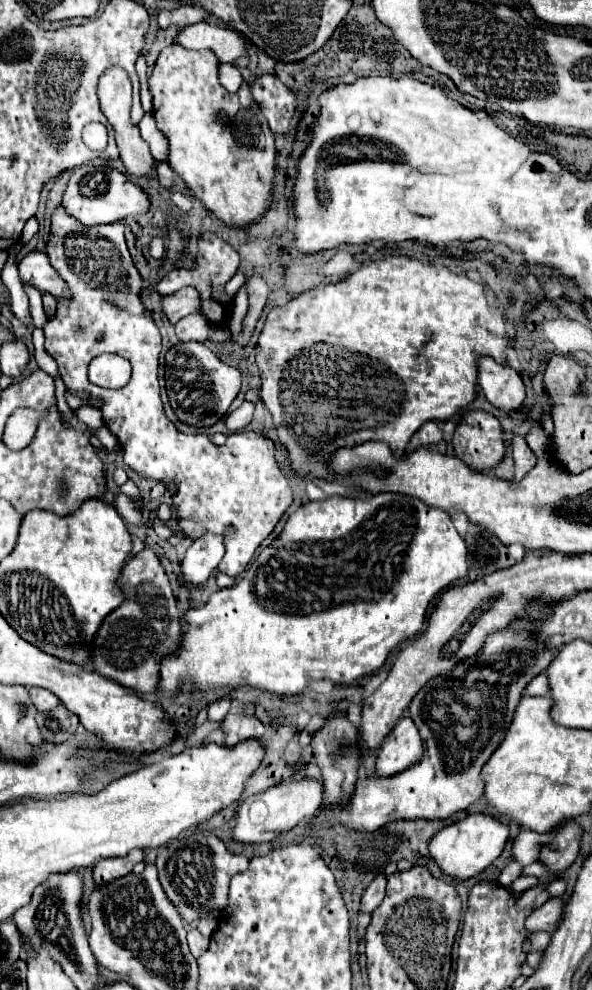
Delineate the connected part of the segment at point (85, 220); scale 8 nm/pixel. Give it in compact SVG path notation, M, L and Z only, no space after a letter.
M89 163L75 169L63 193L61 205L71 217L81 221L83 225L101 225L101 223L121 221L129 215L145 213L149 209L149 199L135 183L127 181L127 177L117 169L107 169L107 167L99 169L93 163Z

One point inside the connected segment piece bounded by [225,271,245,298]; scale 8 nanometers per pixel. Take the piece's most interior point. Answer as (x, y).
(236, 282)

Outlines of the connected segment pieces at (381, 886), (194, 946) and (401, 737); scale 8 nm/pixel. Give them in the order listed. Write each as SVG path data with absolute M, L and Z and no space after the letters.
M377 875L373 879L373 883L365 889L363 897L361 897L361 907L359 907L359 913L371 913L377 909L377 905L383 901L385 897L385 875Z
M189 929L187 933L187 943L189 943L189 949L195 957L201 957L201 953L207 951L207 945L209 945L209 939L205 939L197 929Z
M401 717L377 751L377 775L389 777L413 765L423 751L423 743L415 723Z

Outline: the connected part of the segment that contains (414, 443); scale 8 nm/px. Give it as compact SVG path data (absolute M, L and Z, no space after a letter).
M427 421L427 423L411 437L407 449L409 449L409 453L411 453L411 451L415 451L415 449L419 449L419 447L437 443L437 441L441 441L441 439L443 439L443 435L441 435L441 431L439 431L439 427L437 427L437 421Z

